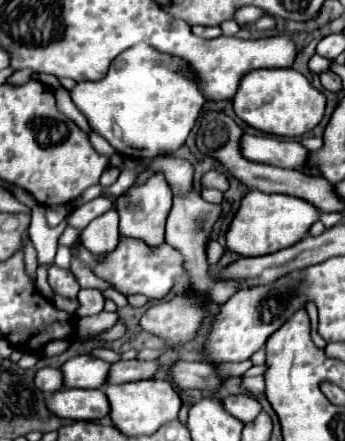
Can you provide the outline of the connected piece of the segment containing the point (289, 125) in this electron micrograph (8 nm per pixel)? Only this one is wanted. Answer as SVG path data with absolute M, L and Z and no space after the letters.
M263 68L247 72L247 76L239 82L239 90L233 98L233 110L255 130L293 138L313 130L321 122L325 96L313 88L301 72L293 68Z

